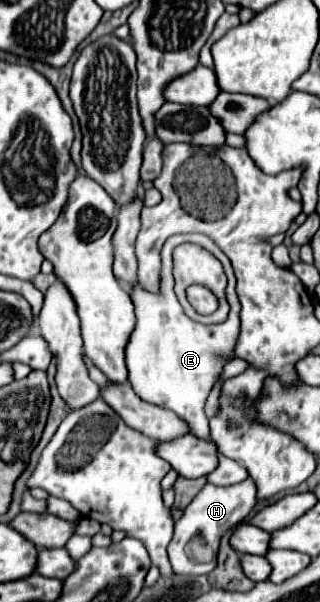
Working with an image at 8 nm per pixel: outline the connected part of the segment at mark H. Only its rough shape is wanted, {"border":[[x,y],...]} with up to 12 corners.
{"border":[[250,478],[204,484],[174,524],[180,576],[216,568],[220,540],[256,504]]}

